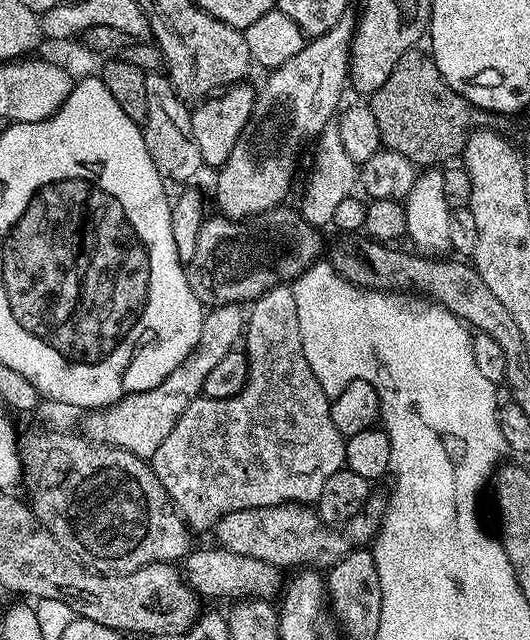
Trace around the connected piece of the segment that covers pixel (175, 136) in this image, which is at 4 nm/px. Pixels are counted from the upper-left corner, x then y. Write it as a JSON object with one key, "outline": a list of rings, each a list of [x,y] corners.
{"outline":[[[151,74],[145,82],[145,98],[147,99],[147,117],[141,122],[145,150],[149,150],[149,158],[153,158],[153,166],[157,166],[164,181],[191,180],[204,167],[201,150],[197,150],[197,142],[193,138],[193,126],[188,105],[183,105],[180,93],[175,91],[171,81],[163,74]]]}

